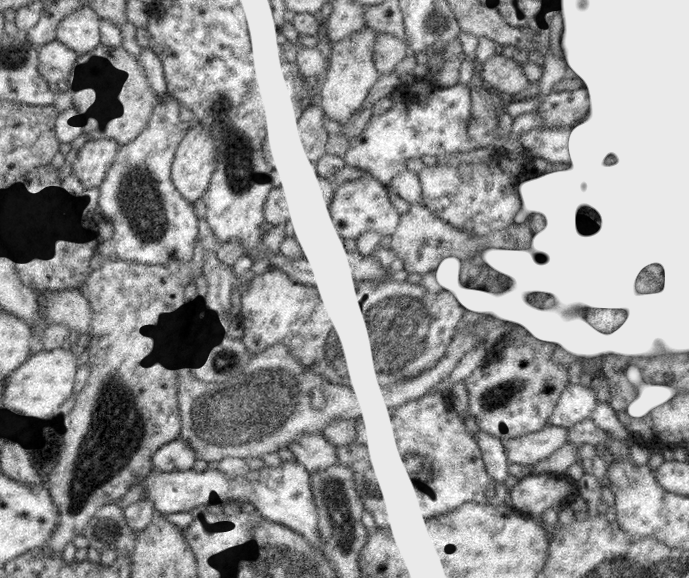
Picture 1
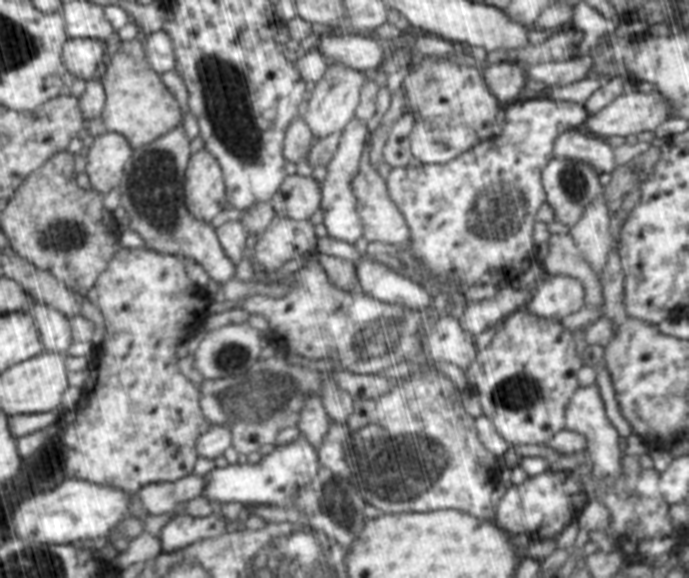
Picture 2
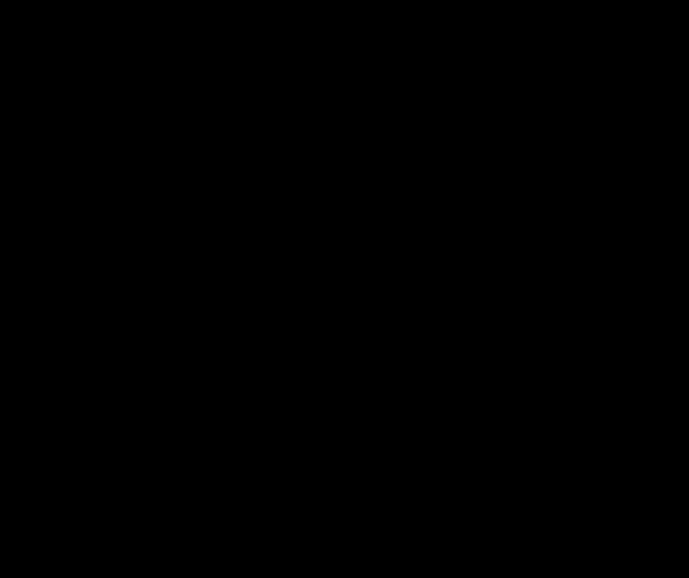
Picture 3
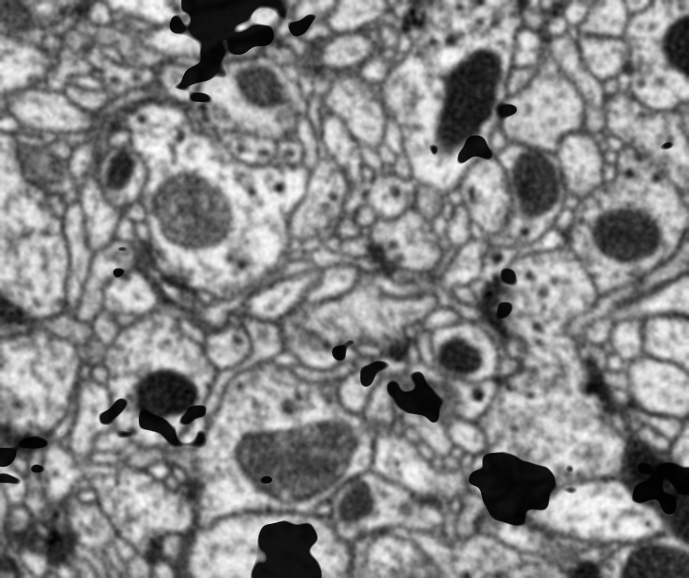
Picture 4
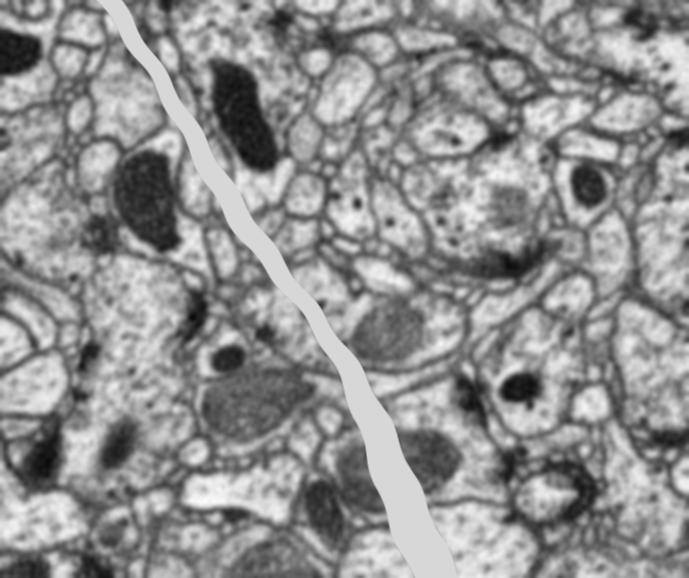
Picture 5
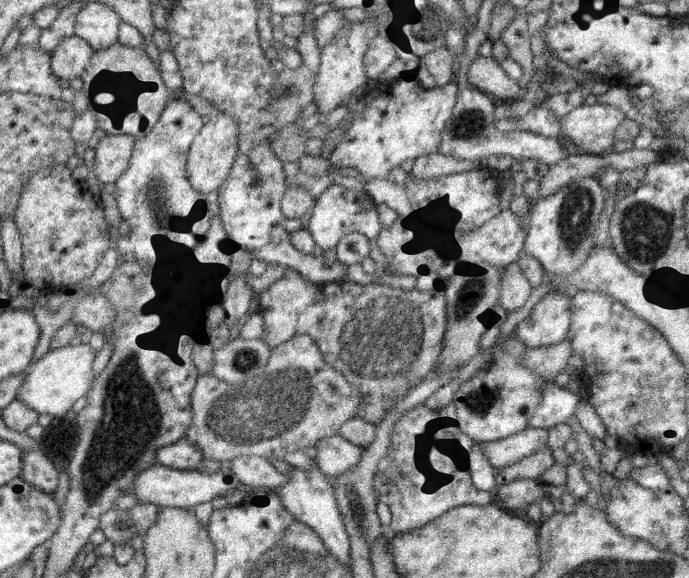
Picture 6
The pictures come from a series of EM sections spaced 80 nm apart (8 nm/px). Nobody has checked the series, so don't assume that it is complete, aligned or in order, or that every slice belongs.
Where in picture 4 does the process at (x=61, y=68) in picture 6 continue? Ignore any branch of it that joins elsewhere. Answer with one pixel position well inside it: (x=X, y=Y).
(x=603, y=57)

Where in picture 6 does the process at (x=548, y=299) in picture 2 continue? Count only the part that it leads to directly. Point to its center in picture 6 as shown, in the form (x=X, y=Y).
(x=549, y=321)

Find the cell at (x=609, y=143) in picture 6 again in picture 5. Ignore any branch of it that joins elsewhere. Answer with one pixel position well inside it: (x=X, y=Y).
(x=633, y=110)

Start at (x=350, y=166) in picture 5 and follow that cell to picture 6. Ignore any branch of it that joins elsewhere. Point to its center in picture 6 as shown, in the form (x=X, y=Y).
(x=339, y=211)

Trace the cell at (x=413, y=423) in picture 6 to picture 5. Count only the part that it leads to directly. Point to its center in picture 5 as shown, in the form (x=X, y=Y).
(x=429, y=445)

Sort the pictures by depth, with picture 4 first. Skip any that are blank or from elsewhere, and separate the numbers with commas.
4, 2, 5, 1, 6

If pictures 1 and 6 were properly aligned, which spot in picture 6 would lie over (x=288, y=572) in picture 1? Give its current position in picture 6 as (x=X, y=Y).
(x=304, y=568)

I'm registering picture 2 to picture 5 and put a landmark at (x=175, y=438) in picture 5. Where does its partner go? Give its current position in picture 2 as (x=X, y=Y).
(x=185, y=433)

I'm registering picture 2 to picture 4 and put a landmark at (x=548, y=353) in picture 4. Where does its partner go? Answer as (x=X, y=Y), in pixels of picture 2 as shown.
(x=140, y=353)

